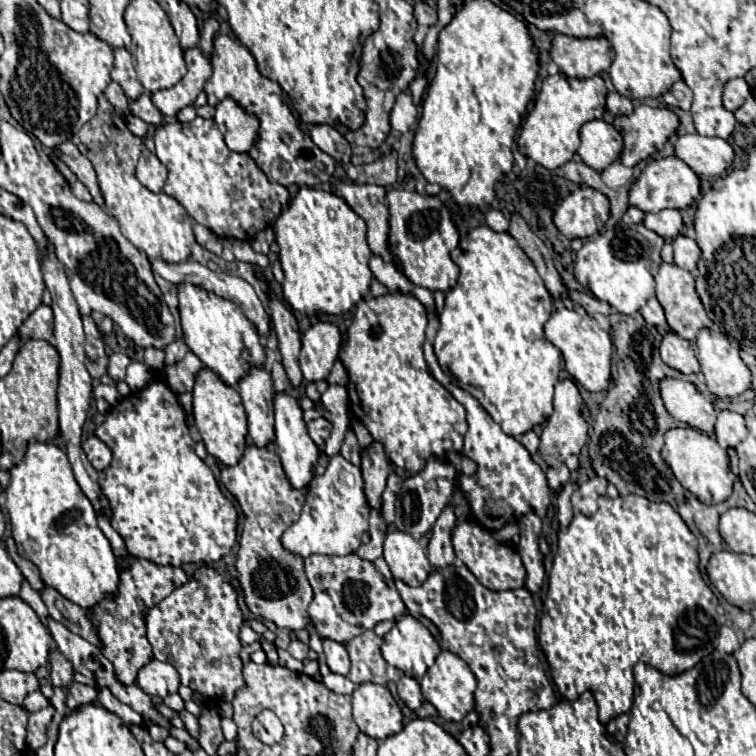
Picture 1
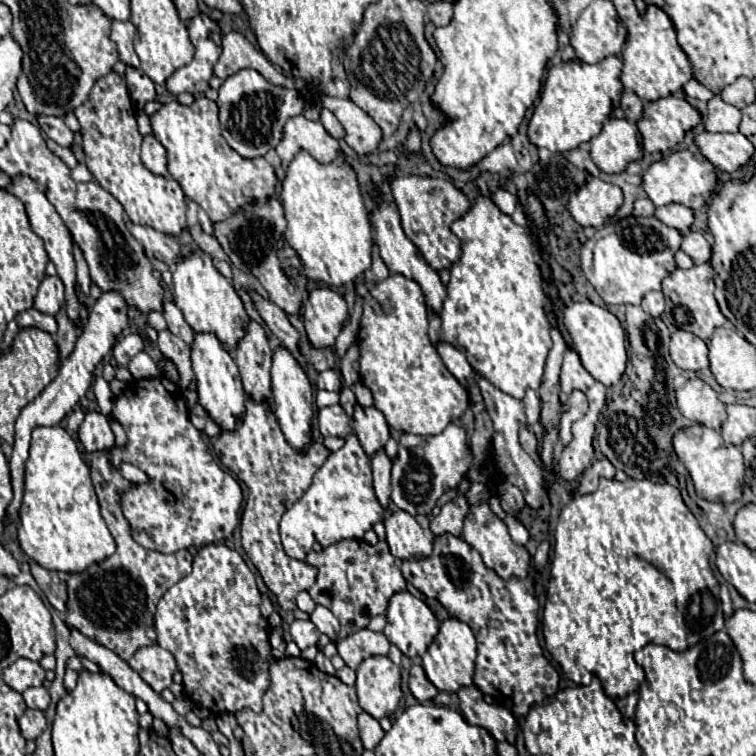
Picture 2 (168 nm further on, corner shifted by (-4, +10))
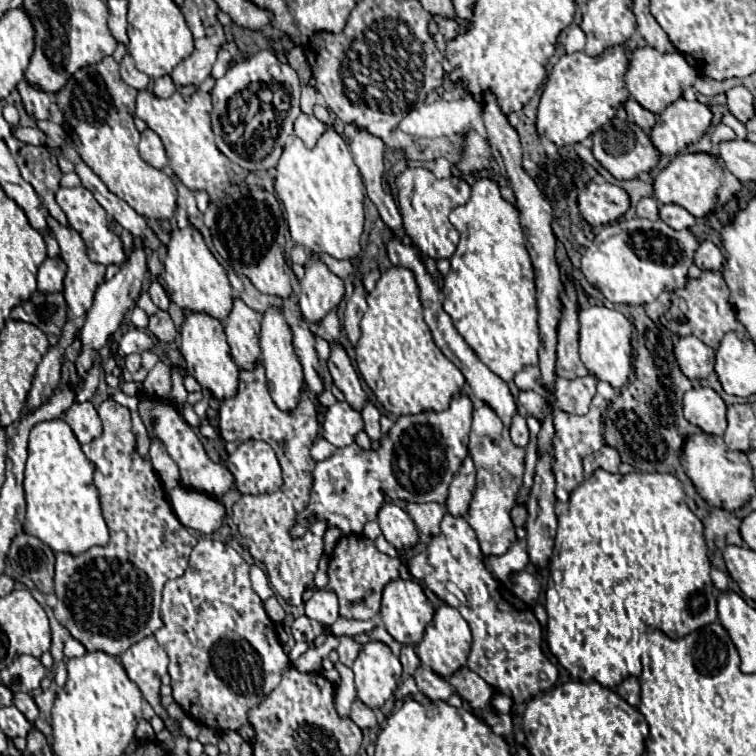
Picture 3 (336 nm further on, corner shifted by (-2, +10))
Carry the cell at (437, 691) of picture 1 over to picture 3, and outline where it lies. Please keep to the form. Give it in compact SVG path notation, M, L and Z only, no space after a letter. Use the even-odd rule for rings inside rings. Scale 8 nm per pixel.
M445 603L435 611L433 621L425 627L423 639L415 645L415 653L419 655L421 663L429 665L435 673L443 677L449 677L451 673L455 673L455 669L461 669L463 665L467 665L469 649L471 649L471 629L467 621L461 617L461 613L455 607Z

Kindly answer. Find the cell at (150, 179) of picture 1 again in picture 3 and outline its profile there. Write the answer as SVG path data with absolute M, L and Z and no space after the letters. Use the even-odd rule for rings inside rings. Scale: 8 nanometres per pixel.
M145 129L141 133L141 143L139 143L139 153L143 157L143 161L147 161L149 165L157 167L157 169L165 169L167 165L167 155L163 149L163 143L159 139L159 135L151 129Z

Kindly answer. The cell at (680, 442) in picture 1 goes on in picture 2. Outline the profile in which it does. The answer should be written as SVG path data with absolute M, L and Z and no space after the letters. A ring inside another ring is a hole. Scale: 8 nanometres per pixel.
M703 425L677 429L673 433L673 449L679 461L689 471L699 497L705 497L707 501L721 501L721 503L731 503L741 497L741 491L745 487L743 457L737 447L727 445L723 441L719 431L707 429Z

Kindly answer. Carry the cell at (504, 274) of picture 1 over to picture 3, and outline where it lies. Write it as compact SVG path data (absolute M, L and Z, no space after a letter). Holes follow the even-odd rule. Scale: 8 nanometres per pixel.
M479 179L473 187L471 187L471 197L465 205L459 205L451 211L449 215L449 221L455 225L455 229L461 233L461 241L451 257L451 271L445 275L445 285L443 285L443 295L445 295L445 301L443 301L443 309L449 313L449 317L453 319L453 325L455 329L459 331L459 335L469 343L469 347L477 353L477 357L495 373L499 375L503 381L511 381L515 377L517 371L521 371L523 367L527 365L537 365L537 351L539 351L539 327L537 327L537 299L535 299L535 271L533 271L533 265L531 265L531 257L525 249L525 235L523 235L523 229L519 225L519 211L507 203L501 193L499 193L499 185L491 179Z

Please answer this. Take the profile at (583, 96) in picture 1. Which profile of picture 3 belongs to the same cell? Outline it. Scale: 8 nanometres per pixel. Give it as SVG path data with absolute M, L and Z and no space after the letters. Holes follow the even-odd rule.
M625 45L607 47L601 55L591 57L585 51L563 55L541 93L541 103L537 111L537 131L541 137L551 139L557 147L575 145L595 133L601 125L615 117L617 109L629 97L625 89L625 73L627 73L627 49Z

